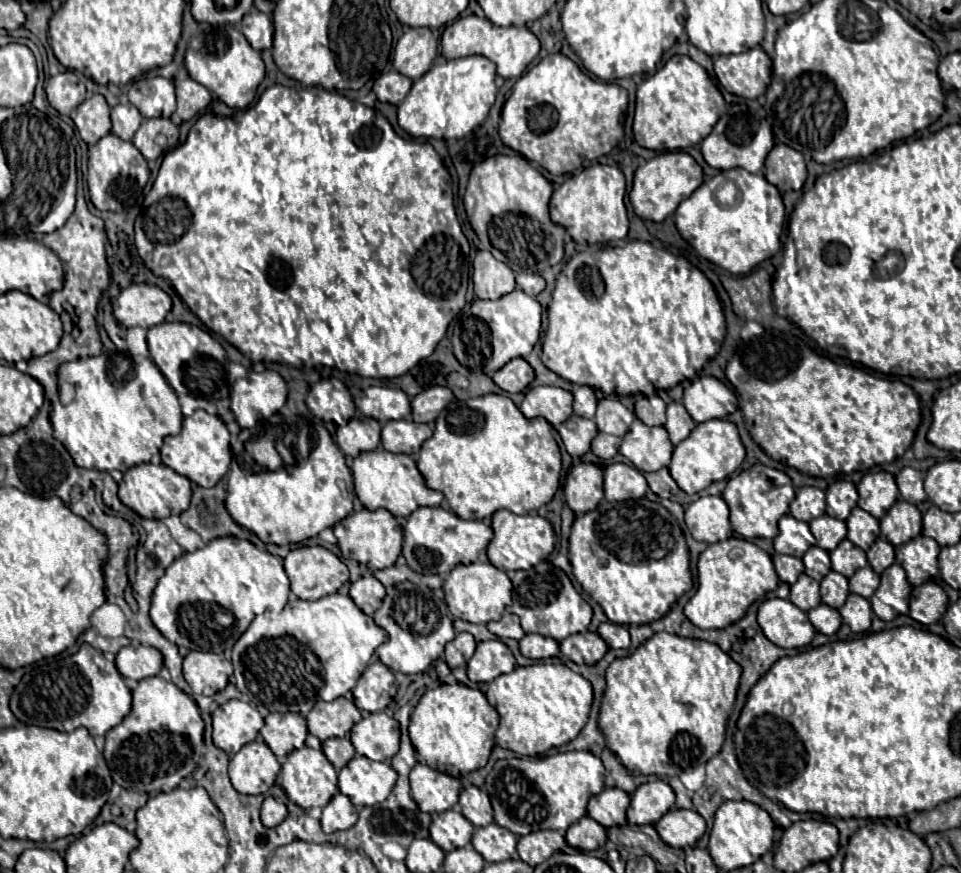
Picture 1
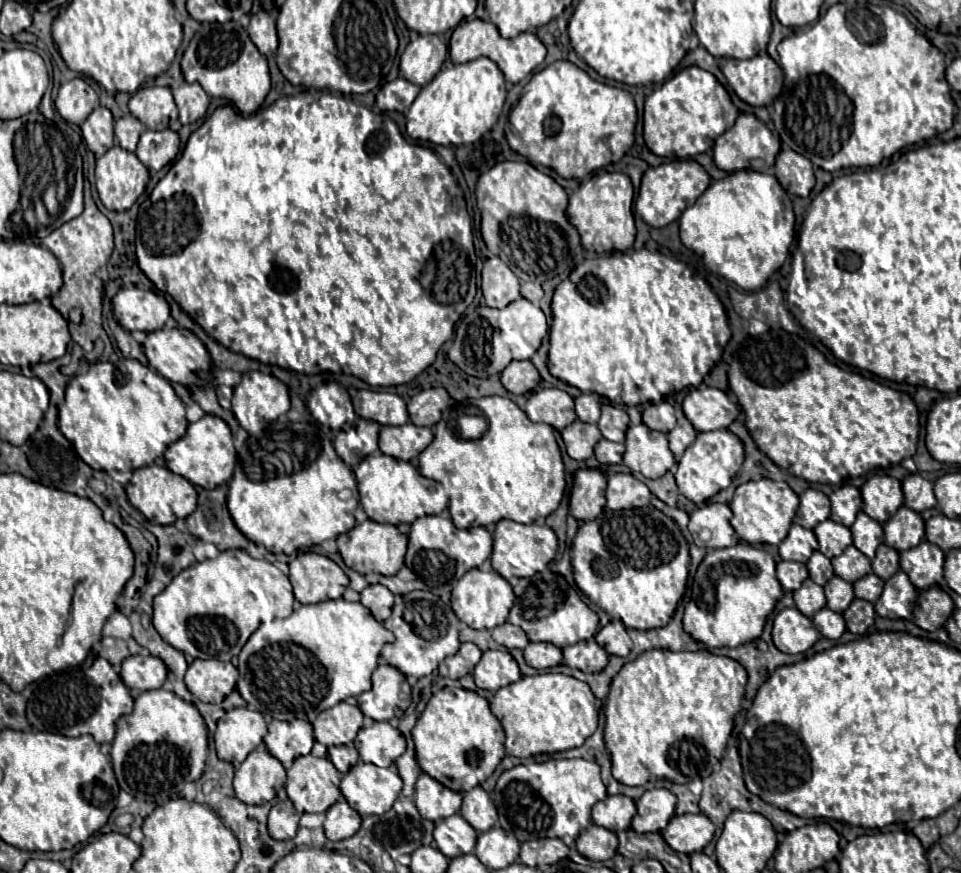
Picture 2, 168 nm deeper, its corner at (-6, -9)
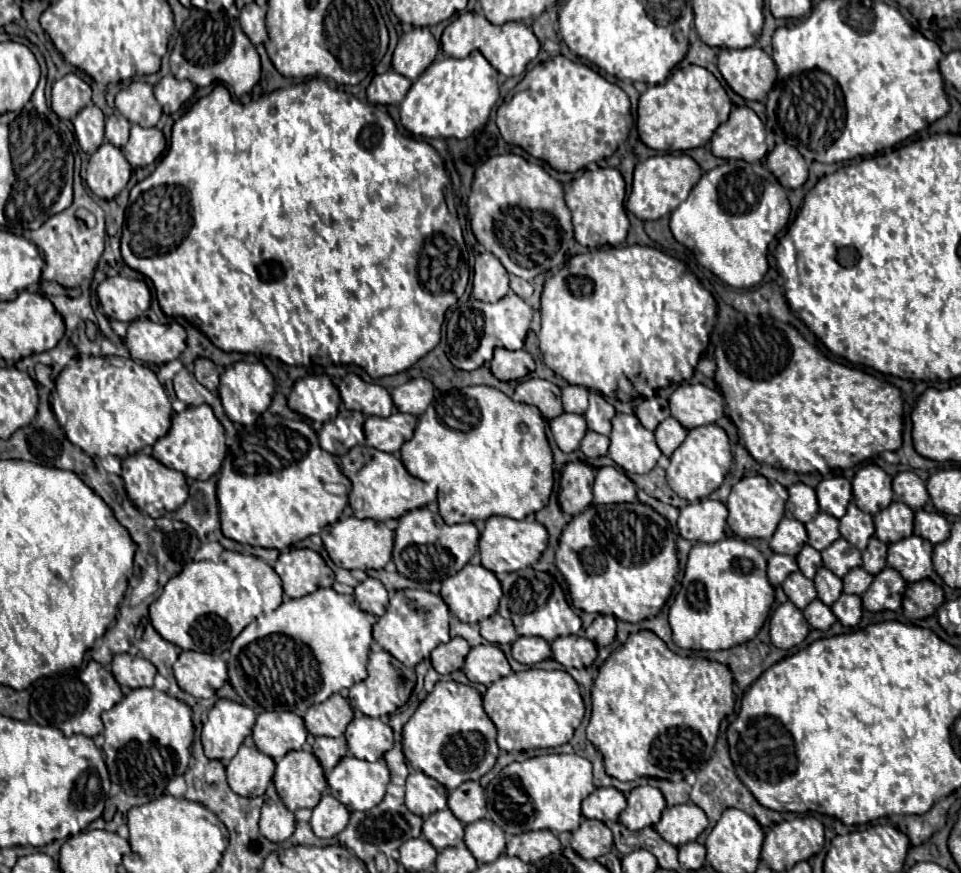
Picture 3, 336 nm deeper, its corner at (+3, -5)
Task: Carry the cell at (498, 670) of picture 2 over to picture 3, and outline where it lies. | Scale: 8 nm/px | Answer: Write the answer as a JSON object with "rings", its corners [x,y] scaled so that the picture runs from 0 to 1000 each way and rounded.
{"rings":[[[510,737],[491,741],[489,748],[485,750],[481,769],[491,782],[504,782],[504,785],[510,785],[533,771],[527,750]]]}

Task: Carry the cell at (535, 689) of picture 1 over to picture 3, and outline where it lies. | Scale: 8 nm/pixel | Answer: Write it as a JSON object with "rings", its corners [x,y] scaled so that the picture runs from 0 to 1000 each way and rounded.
{"rings":[[[547,766],[514,780],[504,796],[504,814],[518,835],[518,856],[522,860],[552,860],[591,851],[608,821],[608,803],[604,798],[601,782],[589,769]]]}

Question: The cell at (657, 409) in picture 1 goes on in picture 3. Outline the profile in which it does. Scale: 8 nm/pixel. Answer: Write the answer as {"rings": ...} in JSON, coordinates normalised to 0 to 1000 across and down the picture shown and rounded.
{"rings":[[[681,452],[677,456],[672,456],[670,459],[666,459],[666,464],[662,464],[660,468],[662,478],[666,480],[666,485],[681,494],[691,480],[697,477],[697,467],[695,458],[687,455],[686,452]]]}

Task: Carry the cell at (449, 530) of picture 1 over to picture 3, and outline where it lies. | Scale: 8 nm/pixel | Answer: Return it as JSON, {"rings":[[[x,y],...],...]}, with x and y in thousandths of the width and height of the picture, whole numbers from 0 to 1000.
{"rings":[[[445,581],[420,588],[414,595],[414,604],[410,611],[412,615],[408,643],[412,645],[414,656],[439,668],[462,666],[464,661],[477,656],[493,638],[497,629],[497,606],[493,604],[493,599],[464,601],[462,595],[456,588],[450,588]]]}

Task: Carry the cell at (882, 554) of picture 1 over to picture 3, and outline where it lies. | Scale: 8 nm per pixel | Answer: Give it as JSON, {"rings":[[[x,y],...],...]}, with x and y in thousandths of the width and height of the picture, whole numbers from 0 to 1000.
{"rings":[[[907,615],[905,622],[903,622],[903,627],[901,627],[901,631],[897,633],[897,643],[899,643],[897,649],[903,656],[912,659],[914,654],[918,654],[922,649],[922,631],[924,631],[922,622],[918,622],[916,617]]]}

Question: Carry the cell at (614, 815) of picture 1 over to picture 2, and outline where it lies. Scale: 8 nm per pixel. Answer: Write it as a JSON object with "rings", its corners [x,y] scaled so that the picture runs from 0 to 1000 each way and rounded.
{"rings":[[[650,911],[632,913],[617,924],[617,943],[625,945],[634,952],[650,952],[657,947],[657,938],[661,936],[661,918]]]}

